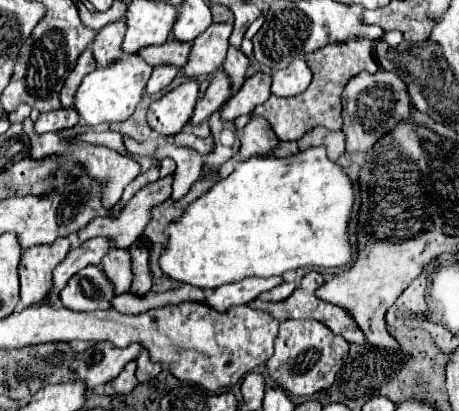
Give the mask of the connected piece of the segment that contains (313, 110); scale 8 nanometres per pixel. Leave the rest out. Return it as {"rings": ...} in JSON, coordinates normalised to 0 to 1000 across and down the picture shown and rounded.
{"rings":[[[778,95],[760,105],[734,105],[704,119],[691,119],[673,134],[664,134],[669,158],[682,173],[682,202],[651,231],[614,238],[590,231],[569,260],[556,260],[547,285],[573,285],[586,294],[595,319],[612,343],[647,343],[669,319],[704,304],[721,319],[734,319],[747,309],[743,285],[743,221],[760,187],[786,178],[786,173],[821,173],[826,158],[813,134],[813,105],[804,95]]]}

